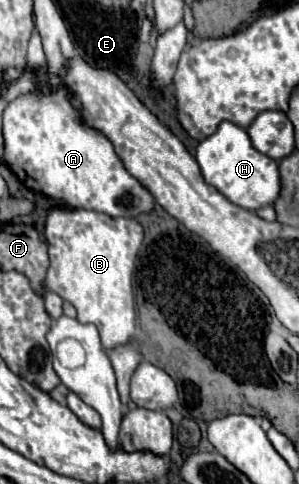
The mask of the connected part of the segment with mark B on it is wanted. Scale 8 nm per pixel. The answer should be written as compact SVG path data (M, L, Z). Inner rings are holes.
M53 209L45 221L45 239L51 259L45 275L45 287L59 293L77 309L77 321L97 325L105 349L127 343L135 333L135 299L131 279L137 251L143 243L143 225L133 217L107 217L105 213L89 209Z

